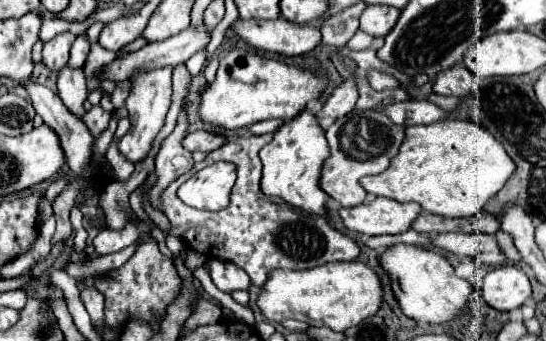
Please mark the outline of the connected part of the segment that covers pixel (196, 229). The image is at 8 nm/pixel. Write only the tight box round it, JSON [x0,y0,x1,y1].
[162,135,360,287]

